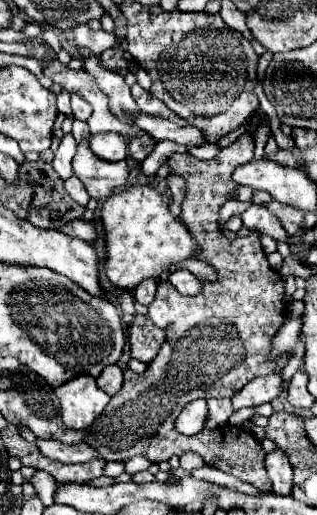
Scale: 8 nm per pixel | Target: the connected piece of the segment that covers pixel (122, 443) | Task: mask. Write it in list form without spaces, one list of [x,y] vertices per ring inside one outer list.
[[[243,134],[211,160],[177,152],[165,160],[169,176],[181,176],[187,182],[179,218],[197,242],[199,260],[215,270],[217,280],[195,296],[183,296],[173,284],[159,282],[155,300],[149,306],[149,318],[167,330],[167,342],[147,372],[135,374],[129,366],[123,368],[125,380],[121,390],[111,398],[101,418],[87,428],[87,438],[83,438],[105,460],[127,462],[133,456],[147,456],[159,464],[171,456],[197,452],[209,466],[229,472],[261,492],[271,492],[271,480],[263,464],[265,450],[250,430],[231,426],[231,436],[185,436],[175,430],[175,418],[187,402],[197,398],[231,398],[253,378],[281,372],[293,356],[283,354],[269,360],[273,336],[287,322],[289,308],[285,302],[285,282],[269,266],[259,236],[229,238],[217,228],[221,206],[239,188],[231,174],[251,158],[253,142],[249,134]]]

